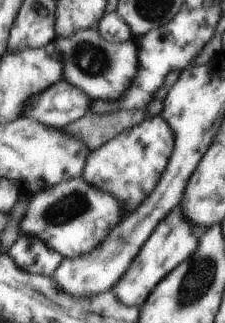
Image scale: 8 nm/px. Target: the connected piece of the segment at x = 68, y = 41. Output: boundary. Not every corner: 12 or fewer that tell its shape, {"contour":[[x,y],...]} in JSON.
{"contour":[[97,28],[58,38],[65,80],[94,100],[135,84],[139,41]]}

